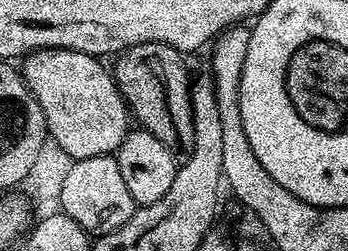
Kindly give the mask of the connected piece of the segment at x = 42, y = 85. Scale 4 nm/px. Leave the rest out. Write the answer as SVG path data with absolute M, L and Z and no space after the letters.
M42 48L21 60L23 81L43 111L50 139L72 161L118 153L129 131L129 109L102 59L77 50Z

